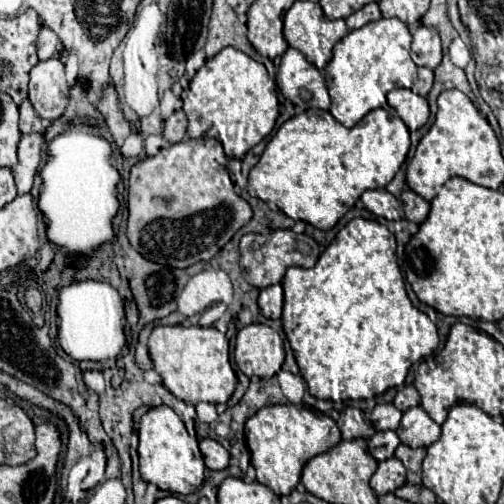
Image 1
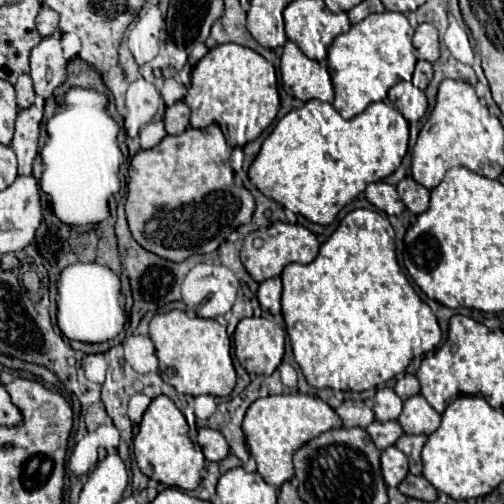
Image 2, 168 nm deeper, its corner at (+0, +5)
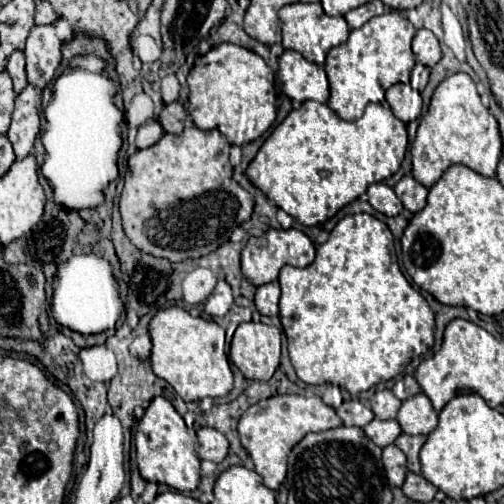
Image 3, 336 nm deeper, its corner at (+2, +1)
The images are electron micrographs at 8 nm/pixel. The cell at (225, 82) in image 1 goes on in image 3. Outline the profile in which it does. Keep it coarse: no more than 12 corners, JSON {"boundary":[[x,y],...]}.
{"boundary":[[219,44],[187,76],[189,114],[231,144],[275,122],[275,74]]}

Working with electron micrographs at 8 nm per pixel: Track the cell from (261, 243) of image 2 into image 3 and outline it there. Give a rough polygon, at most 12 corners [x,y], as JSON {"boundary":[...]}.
{"boundary":[[269,230],[241,250],[245,278],[275,282],[289,264],[305,268],[313,242],[299,230]]}

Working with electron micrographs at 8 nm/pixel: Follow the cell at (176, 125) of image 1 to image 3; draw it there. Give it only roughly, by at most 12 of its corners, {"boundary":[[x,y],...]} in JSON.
{"boundary":[[181,102],[165,104],[159,114],[163,130],[179,134],[187,112]]}

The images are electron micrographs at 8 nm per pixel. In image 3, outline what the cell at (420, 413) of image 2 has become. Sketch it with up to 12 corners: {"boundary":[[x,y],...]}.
{"boundary":[[421,392],[403,402],[397,420],[405,434],[429,434],[437,412]]}

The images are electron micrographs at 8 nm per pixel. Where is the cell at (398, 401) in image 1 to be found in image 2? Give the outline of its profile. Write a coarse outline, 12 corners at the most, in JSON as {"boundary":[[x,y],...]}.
{"boundary":[[405,374],[395,384],[401,400],[419,394],[419,382],[413,374]]}

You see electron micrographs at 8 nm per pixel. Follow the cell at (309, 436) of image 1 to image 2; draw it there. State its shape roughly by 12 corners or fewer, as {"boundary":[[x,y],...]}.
{"boundary":[[301,392],[267,396],[243,420],[257,472],[279,488],[293,454],[341,418]]}

